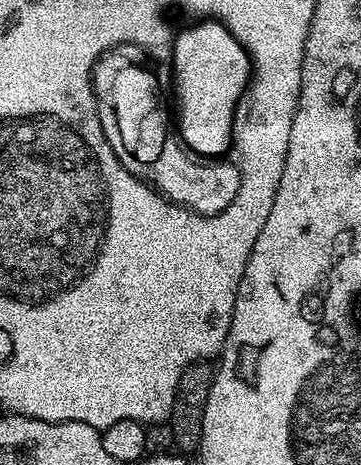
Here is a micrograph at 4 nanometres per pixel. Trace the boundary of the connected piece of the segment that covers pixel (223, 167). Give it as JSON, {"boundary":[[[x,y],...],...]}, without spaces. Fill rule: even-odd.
{"boundary":[[[172,136],[171,139],[168,140],[167,143],[164,141],[162,145],[159,146],[159,155],[157,156],[157,160],[151,165],[150,170],[147,171],[145,178],[148,183],[154,189],[158,190],[160,194],[163,195],[164,198],[167,199],[168,202],[175,203],[176,206],[184,206],[186,210],[191,210],[194,214],[206,214],[208,216],[212,214],[219,214],[225,208],[229,208],[229,204],[233,202],[235,197],[237,196],[237,188],[239,187],[239,168],[238,165],[234,161],[231,162],[223,162],[227,160],[220,160],[219,158],[204,158],[201,154],[195,154],[193,151],[189,149],[189,147],[182,142],[178,137]]]}

